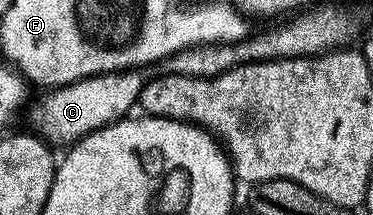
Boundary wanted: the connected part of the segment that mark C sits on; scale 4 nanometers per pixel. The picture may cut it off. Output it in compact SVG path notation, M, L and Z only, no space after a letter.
M126 69L122 73L85 77L70 85L59 85L43 92L46 94L34 106L29 106L33 132L51 146L69 147L92 131L123 120L137 106L140 91L148 80L147 74L144 74L142 69Z

